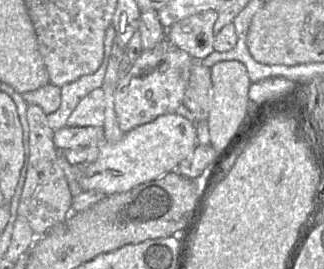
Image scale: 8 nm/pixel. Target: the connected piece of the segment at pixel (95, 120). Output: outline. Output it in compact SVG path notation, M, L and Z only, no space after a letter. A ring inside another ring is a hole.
M96 88L80 100L66 121L68 127L103 127L104 92Z

